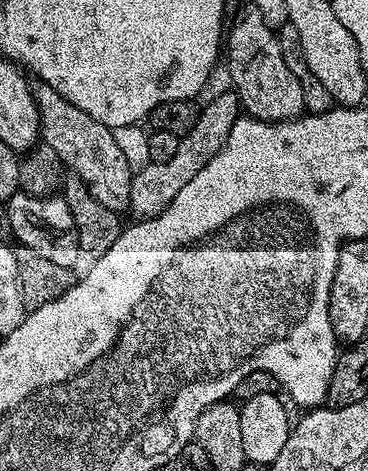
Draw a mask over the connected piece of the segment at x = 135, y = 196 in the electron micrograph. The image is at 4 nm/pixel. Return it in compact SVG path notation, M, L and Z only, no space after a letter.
M226 90L216 99L209 100L204 107L202 105L196 123L180 138L177 153L173 153L169 161L150 162L132 174L129 211L135 214L136 220L157 218L171 204L173 197L177 197L177 193L181 193L181 189L185 189L185 185L189 185L189 181L193 181L193 177L197 177L197 173L201 173L201 169L205 169L205 165L213 161L213 157L227 144L233 125L241 117L241 104L234 90Z

